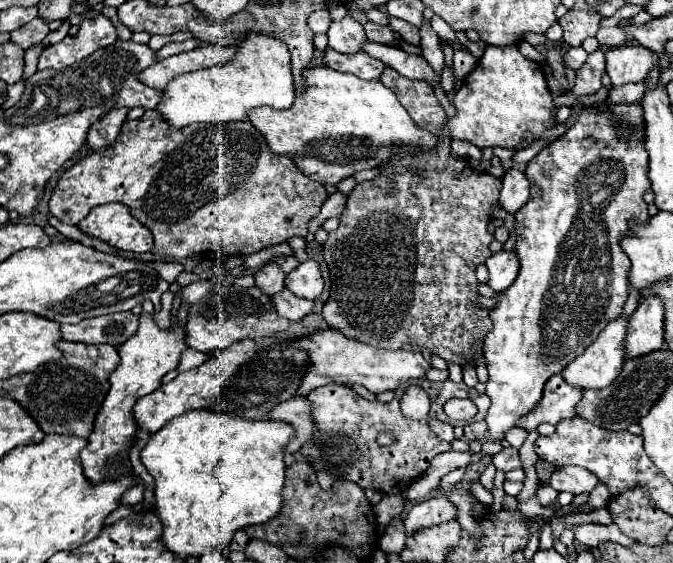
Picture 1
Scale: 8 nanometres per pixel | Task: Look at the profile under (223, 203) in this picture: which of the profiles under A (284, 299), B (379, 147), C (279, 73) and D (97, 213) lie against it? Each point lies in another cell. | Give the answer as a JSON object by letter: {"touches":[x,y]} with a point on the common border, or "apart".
{"A":"apart","B":{"touches":[284,154]},"C":{"touches":[196,122]},"D":{"touches":[129,212]}}

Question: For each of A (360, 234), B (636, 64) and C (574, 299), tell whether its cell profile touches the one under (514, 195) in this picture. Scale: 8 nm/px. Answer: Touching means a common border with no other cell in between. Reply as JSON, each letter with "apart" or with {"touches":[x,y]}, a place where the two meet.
{"A":{"touches":[499,192]},"B":"apart","C":{"touches":[529,192]}}

